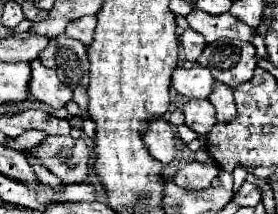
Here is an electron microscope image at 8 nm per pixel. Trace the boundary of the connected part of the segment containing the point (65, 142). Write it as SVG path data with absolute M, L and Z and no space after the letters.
M71 135L45 137L27 153L37 157L61 183L83 183L89 175L89 147L83 139L73 139Z

